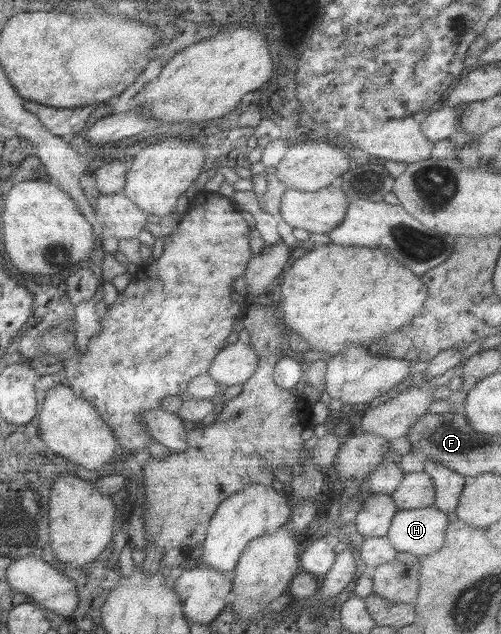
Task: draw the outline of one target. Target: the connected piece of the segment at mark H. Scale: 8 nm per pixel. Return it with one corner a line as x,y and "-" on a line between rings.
434,507
398,510
384,536
395,551
417,556
442,547
447,526
446,514

